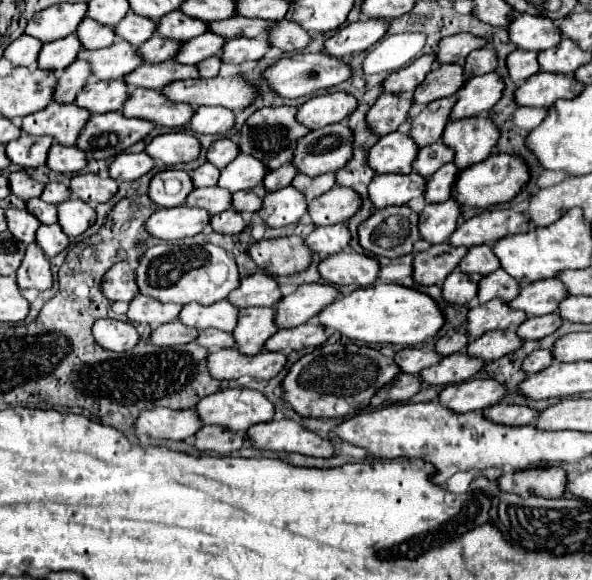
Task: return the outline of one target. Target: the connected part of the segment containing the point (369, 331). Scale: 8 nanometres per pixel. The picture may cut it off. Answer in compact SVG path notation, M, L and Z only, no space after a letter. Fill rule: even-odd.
M376 283L360 287L350 295L342 295L338 301L328 305L318 319L324 327L340 331L354 341L392 343L404 347L412 347L434 337L446 323L444 313L430 295L396 283Z

